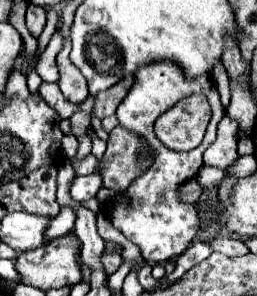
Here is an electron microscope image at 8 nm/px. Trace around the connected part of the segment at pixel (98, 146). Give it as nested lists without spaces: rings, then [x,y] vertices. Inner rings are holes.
[[[88,128],[88,136],[90,136],[90,140],[92,140],[92,154],[100,160],[102,154],[104,154],[104,150],[106,150],[106,142],[98,138],[98,134],[94,132],[94,128]]]

